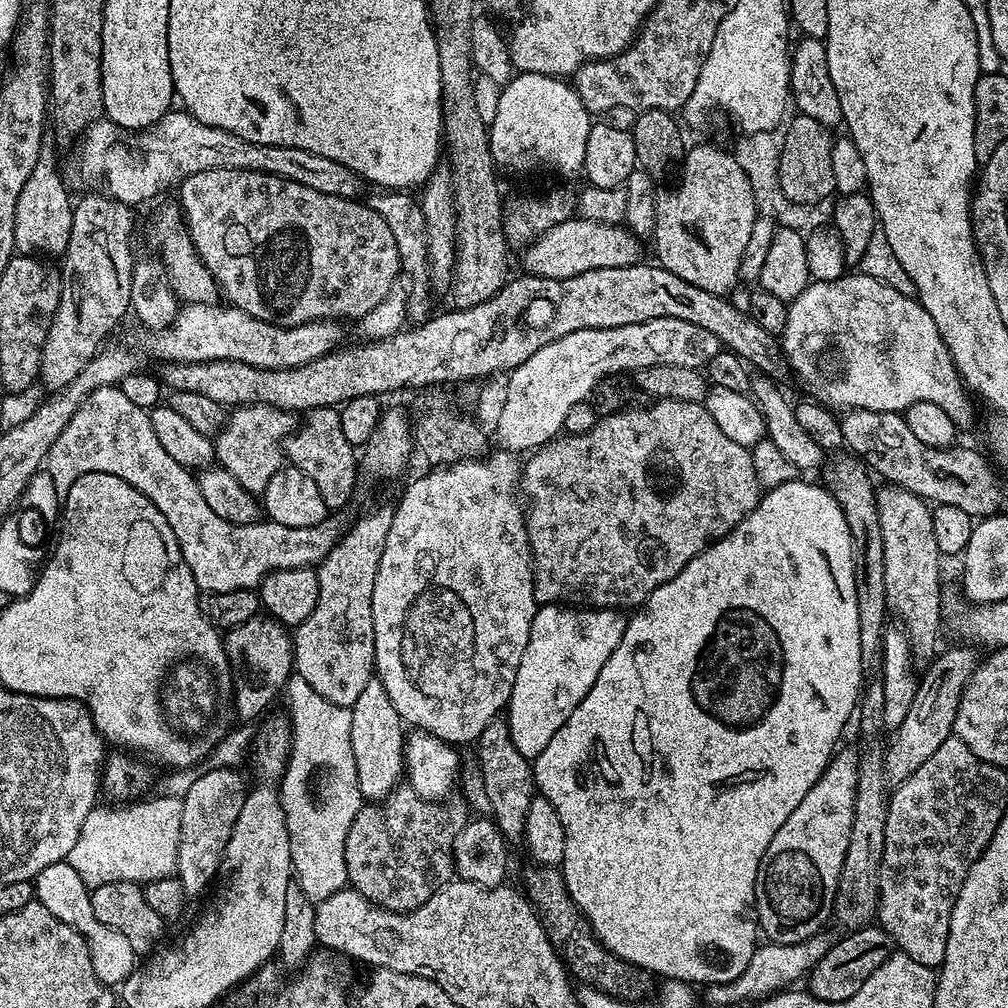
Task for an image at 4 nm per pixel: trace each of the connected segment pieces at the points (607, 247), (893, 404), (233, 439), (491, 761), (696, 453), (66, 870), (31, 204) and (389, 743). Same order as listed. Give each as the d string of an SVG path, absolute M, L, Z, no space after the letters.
M573 218L554 226L554 230L546 230L546 234L523 249L523 271L529 276L561 280L586 270L625 268L637 263L635 239L627 227Z
M845 274L834 281L809 283L808 288L802 290L802 294L798 294L798 298L794 298L788 304L788 317L782 333L782 355L790 372L793 372L804 383L804 388L808 391L805 393L811 399L833 410L865 408L875 412L903 413L904 409L914 406L918 402L934 402L934 406L938 406L942 410L946 410L946 414L950 414L950 418L956 424L957 429L964 430L964 428L970 427L974 400L968 389L965 388L964 382L961 380L958 370L950 358L950 350L946 350L946 342L942 342L942 334L938 334L938 326L934 326L934 318L930 318L930 314L926 314L926 310L920 305L919 300L894 290L881 280L875 280L863 274L855 275Z
M246 404L233 407L227 413L221 430L216 432L216 460L219 467L225 468L246 490L262 494L274 478L274 474L285 463L284 439L294 431L293 413L280 411L268 404Z
M504 718L491 720L482 730L474 744L475 752L481 760L482 776L485 778L486 793L493 807L492 816L505 837L523 837L526 812L530 802L538 794L536 780L532 777L533 761L518 752L518 746L510 738L508 721Z
M656 400L649 408L625 407L623 412L597 419L594 430L586 434L569 436L561 434L549 444L535 449L522 464L522 492L526 497L526 527L528 546L532 553L532 581L536 591L537 605L554 604L563 601L568 606L591 606L632 610L644 603L645 598L654 594L658 586L670 582L693 560L698 553L705 552L714 541L722 539L742 518L746 518L758 506L762 489L754 474L751 451L722 434L718 422L710 418L703 403L678 402L677 400Z
M67 861L51 863L40 871L33 883L35 899L54 915L68 925L74 926L87 942L90 950L94 974L103 984L118 986L133 971L138 962L138 954L129 941L118 930L105 926L94 917L91 889L82 880L81 875Z
M48 126L42 132L42 143L38 150L38 160L30 177L22 186L15 206L14 238L15 249L22 254L35 256L61 255L67 248L72 230L73 201L70 200L58 170L58 141L56 132Z
M379 678L366 682L358 702L351 706L350 746L354 749L354 766L358 770L358 786L361 797L368 802L383 802L401 783L405 775L404 742L406 725L404 719L394 710L386 686Z

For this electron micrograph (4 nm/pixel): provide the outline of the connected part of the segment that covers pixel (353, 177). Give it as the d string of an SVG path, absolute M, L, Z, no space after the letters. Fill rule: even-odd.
M169 110L165 116L158 118L158 122L154 122L149 128L139 130L119 128L113 120L101 118L94 121L78 137L76 146L76 172L80 175L81 182L104 184L102 188L108 196L129 206L144 204L147 200L162 195L167 188L175 189L183 180L190 178L190 174L202 174L202 170L223 168L274 174L298 182L302 186L310 186L310 190L318 190L322 194L334 194L347 200L355 200L361 195L359 192L362 181L359 174L342 166L342 162L333 162L330 158L322 158L322 154L310 154L310 150L298 150L294 146L270 146L258 142L246 142L246 138L238 138L238 134L230 134L221 128L206 126L206 122L198 122L198 118L183 110Z

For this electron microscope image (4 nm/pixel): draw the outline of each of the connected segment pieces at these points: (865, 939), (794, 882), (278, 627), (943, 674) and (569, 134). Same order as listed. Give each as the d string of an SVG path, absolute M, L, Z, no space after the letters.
M867 924L860 929L853 929L844 935L842 940L837 939L830 947L828 953L822 956L817 964L811 968L808 974L807 987L812 996L820 1001L842 1002L848 998L852 998L854 994L862 988L862 984L866 978L870 976L882 964L889 959L894 952L894 945L889 938L889 934L878 924Z
M841 747L832 757L826 771L820 775L818 782L798 802L794 814L782 822L782 830L770 838L766 854L760 863L756 879L756 919L761 933L764 932L774 944L803 944L819 933L827 920L831 921L836 906L836 891L840 885L842 862L846 858L846 846L850 846L850 826L854 826L854 794L858 786L857 749Z
M257 614L250 618L250 622L227 629L223 637L224 649L232 667L235 715L244 720L259 721L265 715L263 712L275 702L276 695L285 691L288 678L293 675L293 637L285 625L267 614Z
M960 642L957 648L948 648L937 654L931 664L923 669L916 685L914 702L910 705L910 711L906 718L891 733L892 741L887 741L884 749L884 765L886 766L886 778L889 785L901 784L942 742L946 742L948 736L953 735L952 727L954 718L958 714L958 702L962 700L962 690L970 682L970 678L976 673L976 669L982 663L982 656L975 647Z
M521 72L513 75L513 79L501 87L498 100L497 113L494 116L494 122L489 125L489 144L491 146L491 154L496 160L499 167L504 166L512 170L534 170L536 168L544 168L552 172L561 172L564 176L572 176L583 173L584 159L586 158L586 138L590 138L590 130L594 123L593 117L590 115L588 107L582 102L582 98L576 93L575 87L567 79L558 76L547 76L546 74L530 74L529 72Z

